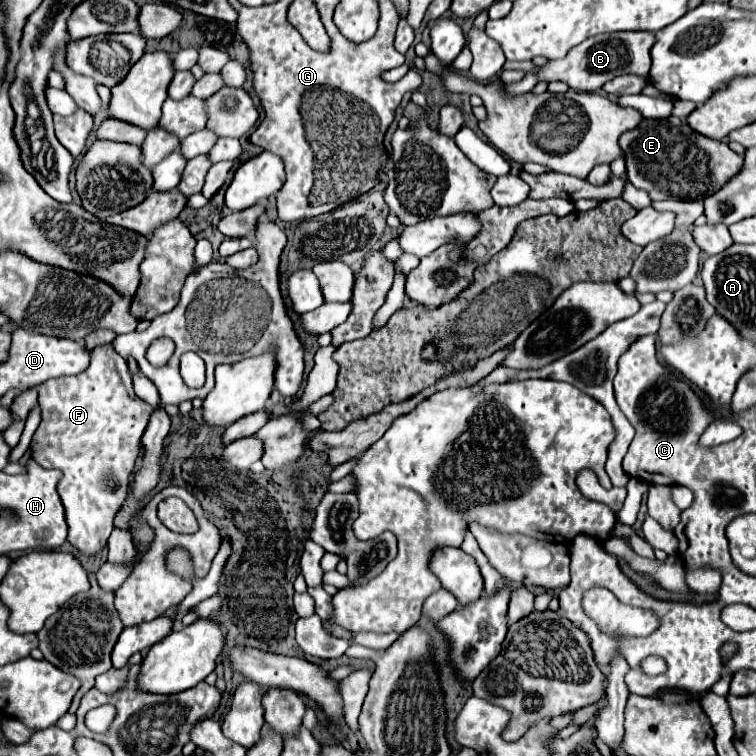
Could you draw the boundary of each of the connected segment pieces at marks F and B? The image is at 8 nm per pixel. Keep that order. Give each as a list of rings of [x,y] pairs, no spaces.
[[[112,344],[96,346],[92,350],[92,360],[88,370],[76,376],[54,378],[38,388],[40,392],[40,410],[42,422],[34,432],[30,444],[30,456],[44,468],[58,468],[64,476],[58,484],[58,494],[66,508],[68,522],[68,542],[78,548],[78,552],[94,556],[102,552],[108,542],[108,536],[114,528],[114,514],[120,510],[122,502],[128,496],[134,462],[142,450],[140,436],[148,426],[152,416],[152,406],[140,400],[132,390],[132,378],[126,366],[126,360],[112,348]]]
[[[610,32],[610,34],[596,34],[592,38],[586,38],[580,46],[572,48],[564,58],[550,60],[546,66],[538,70],[538,80],[544,82],[566,82],[572,90],[580,92],[596,92],[600,90],[608,80],[622,76],[622,74],[636,74],[646,80],[644,94],[648,96],[664,96],[660,94],[648,80],[650,72],[650,48],[654,44],[652,32]]]

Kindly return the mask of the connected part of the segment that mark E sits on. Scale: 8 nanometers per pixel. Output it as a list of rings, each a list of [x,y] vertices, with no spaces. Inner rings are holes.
[[[676,116],[664,120],[642,120],[638,128],[620,136],[620,148],[626,158],[628,180],[636,188],[646,190],[652,200],[702,200],[720,190],[728,178],[738,174],[744,162],[726,142],[696,134]]]

